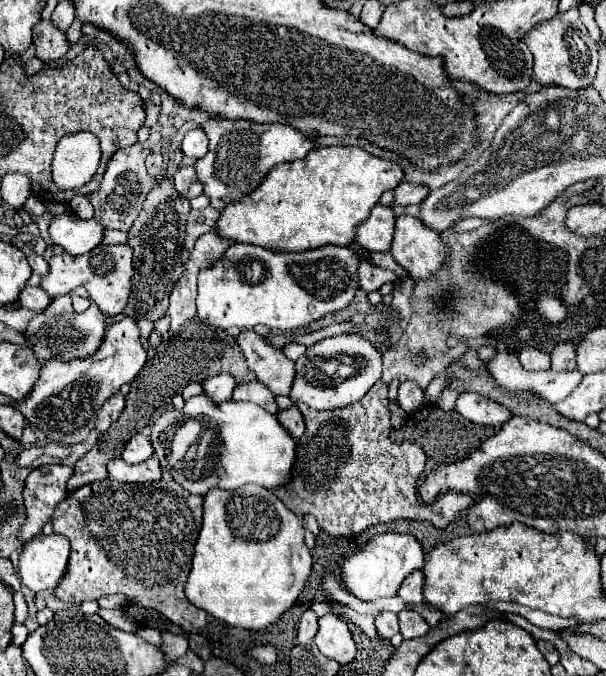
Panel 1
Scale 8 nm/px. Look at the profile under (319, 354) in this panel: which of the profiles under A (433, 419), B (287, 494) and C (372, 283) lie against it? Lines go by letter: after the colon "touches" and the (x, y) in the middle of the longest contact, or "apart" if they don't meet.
A: apart
B: touches (340, 406)
C: apart

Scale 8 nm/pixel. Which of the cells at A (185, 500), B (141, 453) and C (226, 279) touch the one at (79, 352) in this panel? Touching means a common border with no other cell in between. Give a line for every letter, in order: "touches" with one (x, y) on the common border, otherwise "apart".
A: apart
B: apart
C: apart

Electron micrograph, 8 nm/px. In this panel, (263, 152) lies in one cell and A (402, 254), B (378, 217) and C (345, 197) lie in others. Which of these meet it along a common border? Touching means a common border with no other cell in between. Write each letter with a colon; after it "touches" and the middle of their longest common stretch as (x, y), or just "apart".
A: apart
B: apart
C: touches (265, 176)

